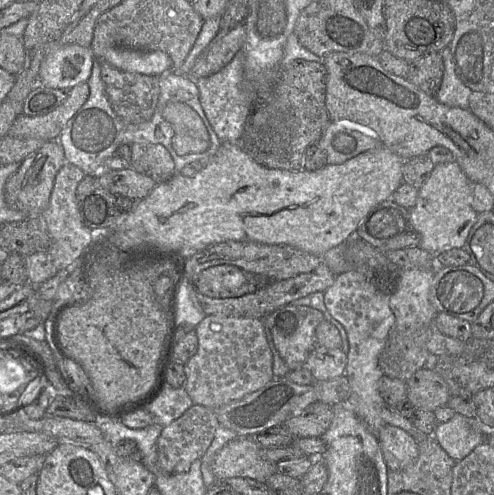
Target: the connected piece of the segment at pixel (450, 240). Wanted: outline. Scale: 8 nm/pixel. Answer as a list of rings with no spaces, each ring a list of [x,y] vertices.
[[[456,161],[435,165],[429,179],[419,188],[415,206],[410,210],[410,220],[420,235],[419,247],[431,255],[464,247],[478,214],[471,206],[469,181]]]

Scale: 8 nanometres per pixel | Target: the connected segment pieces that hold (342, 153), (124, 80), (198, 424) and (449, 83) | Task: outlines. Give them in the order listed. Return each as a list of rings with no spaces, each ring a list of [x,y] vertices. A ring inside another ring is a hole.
[[[330,121],[318,144],[327,155],[328,165],[339,165],[382,146],[367,128],[348,121]]]
[[[96,59],[101,67],[109,101],[116,114],[128,123],[151,119],[159,94],[159,77],[120,70],[110,63]]]
[[[193,405],[178,419],[163,427],[157,440],[158,467],[160,470],[170,474],[187,472],[195,460],[204,456],[219,425],[213,409]]]
[[[445,48],[441,55],[444,64],[443,78],[441,86],[434,97],[447,106],[468,109],[469,97],[473,91],[457,75],[450,48]]]

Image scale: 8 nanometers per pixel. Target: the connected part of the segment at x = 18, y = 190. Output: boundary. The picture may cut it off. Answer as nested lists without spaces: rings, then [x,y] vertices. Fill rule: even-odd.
[[[58,140],[45,142],[28,155],[5,183],[4,196],[8,207],[24,212],[27,217],[41,215],[50,201],[55,177],[66,162],[63,147]]]

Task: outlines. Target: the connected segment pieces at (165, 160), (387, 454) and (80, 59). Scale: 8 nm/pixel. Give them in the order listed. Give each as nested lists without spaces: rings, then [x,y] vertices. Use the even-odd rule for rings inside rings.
[[[134,143],[131,149],[130,167],[151,177],[156,183],[167,181],[176,174],[174,160],[163,145]]]
[[[385,424],[377,438],[389,471],[399,471],[412,464],[419,454],[417,441],[405,430]]]
[[[54,41],[39,69],[42,86],[62,89],[87,82],[95,61],[91,47]]]

